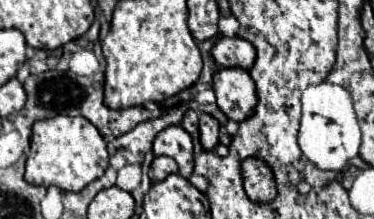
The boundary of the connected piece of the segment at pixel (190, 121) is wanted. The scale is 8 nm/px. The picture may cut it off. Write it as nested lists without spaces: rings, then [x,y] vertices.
[[[188,110],[182,118],[182,128],[190,134],[190,136],[198,136],[198,114],[194,110]]]

